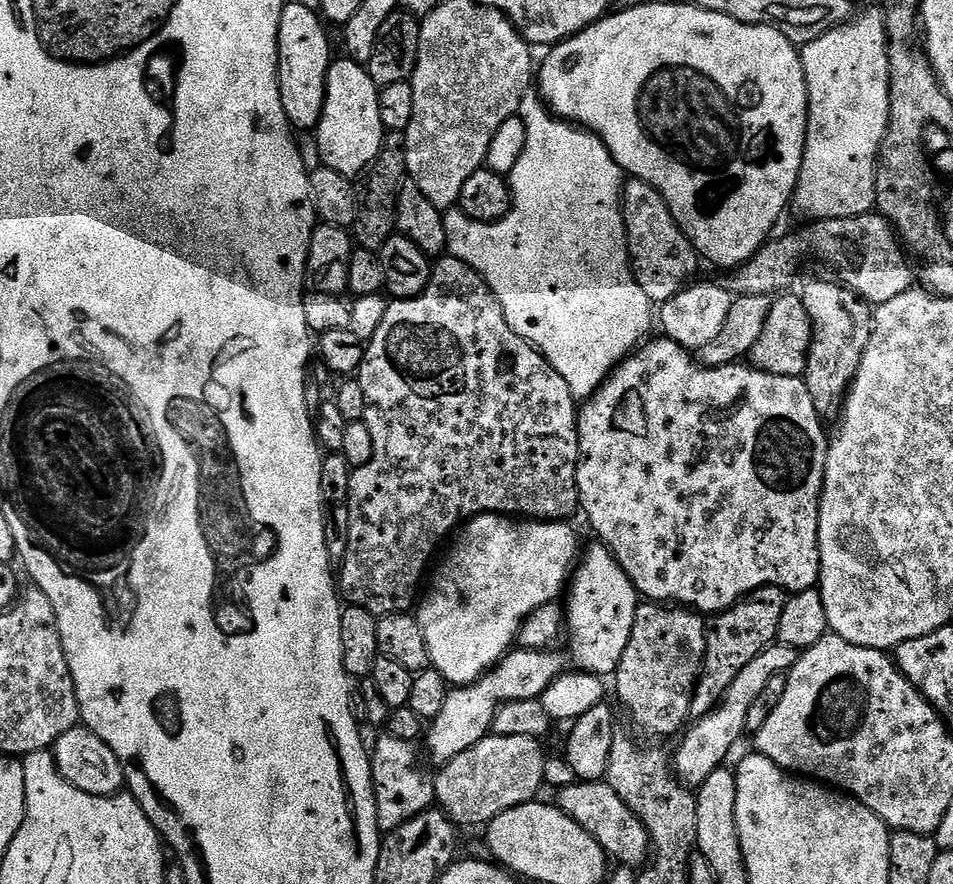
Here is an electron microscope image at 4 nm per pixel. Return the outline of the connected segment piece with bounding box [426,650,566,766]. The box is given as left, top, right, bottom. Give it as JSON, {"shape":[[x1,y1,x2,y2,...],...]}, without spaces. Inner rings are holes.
{"shape":[[512,650,492,668,486,675,472,684,456,686,449,691,446,703,442,706,442,714,431,721,426,732,428,752,436,766,443,766,457,758,466,750,470,750,492,731,494,714,506,702,519,700,534,700,543,697,544,692,559,676,566,671,564,660,559,651,530,652,527,650]]}

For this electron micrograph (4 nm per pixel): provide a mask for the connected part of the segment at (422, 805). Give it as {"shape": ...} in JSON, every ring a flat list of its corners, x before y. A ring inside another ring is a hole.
{"shape":[[382,734,372,746,369,760,373,786,374,818,381,833,387,834,410,818,428,811,435,803,434,785,418,768,417,745]]}

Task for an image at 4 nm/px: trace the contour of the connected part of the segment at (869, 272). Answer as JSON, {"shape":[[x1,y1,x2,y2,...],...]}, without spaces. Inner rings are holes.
{"shape":[[875,211,863,212,861,216,847,216,846,218,834,218,833,220,816,220,801,236,784,236,781,240,772,238,759,248,752,257,727,273,723,277,722,283,726,291,732,293,733,297,738,296,770,296,775,297,783,293,792,284,792,279,796,276,796,271,800,268,800,263,808,255,817,256,832,273,839,283,845,284,855,296,865,300,869,306,885,304,890,302,890,298,898,298,898,294,906,294,913,291,915,282,918,280,918,272,912,269,913,261,906,251,901,239,896,234,895,228,888,223,885,216,877,214]]}

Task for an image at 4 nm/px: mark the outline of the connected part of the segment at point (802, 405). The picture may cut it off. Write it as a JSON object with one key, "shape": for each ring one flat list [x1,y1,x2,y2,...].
{"shape":[[667,338,649,339,640,345,631,356,625,358,612,373,604,379,604,385,599,388,594,395,583,401,578,412,578,438,580,439,580,461,576,471,576,493,580,495,579,511,584,512,590,527,596,531,595,539,603,544,609,552,616,558,616,564,626,570,626,578,630,578,633,589,645,601,669,606,683,606,689,610,695,610,700,614,719,614,733,608,737,602,746,596,751,596,753,592,760,588,773,587,782,588,785,593,791,594,801,592,807,588,816,588,820,578,820,551,818,550,818,510,820,509,820,495,824,485,824,475,826,474,826,454,830,443,829,433,824,433,825,421,822,419,820,411,814,406,814,398,810,398,810,390,806,382,799,376,779,376,778,374,766,374,762,370,749,366,744,362,727,364,721,368,705,368,695,359,690,357,689,349,678,346,678,342]]}

